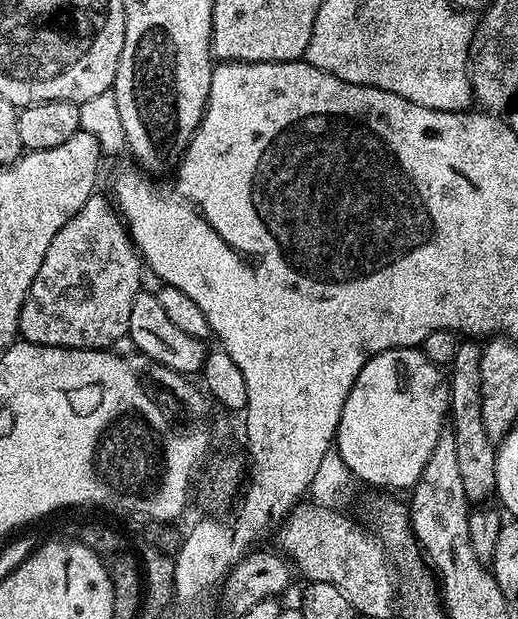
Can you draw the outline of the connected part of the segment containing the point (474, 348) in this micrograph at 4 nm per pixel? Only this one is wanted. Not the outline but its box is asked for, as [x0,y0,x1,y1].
[448,341,496,505]

